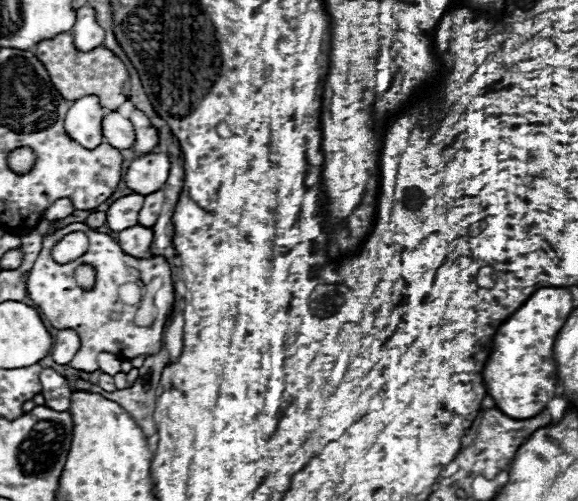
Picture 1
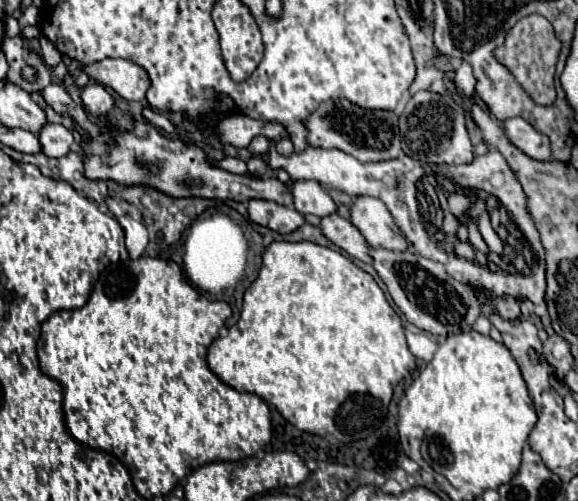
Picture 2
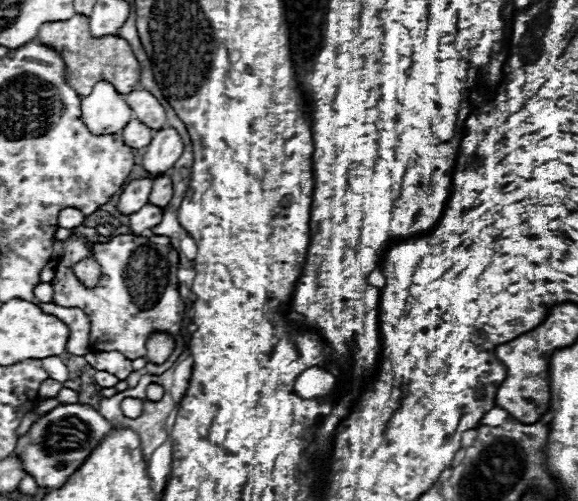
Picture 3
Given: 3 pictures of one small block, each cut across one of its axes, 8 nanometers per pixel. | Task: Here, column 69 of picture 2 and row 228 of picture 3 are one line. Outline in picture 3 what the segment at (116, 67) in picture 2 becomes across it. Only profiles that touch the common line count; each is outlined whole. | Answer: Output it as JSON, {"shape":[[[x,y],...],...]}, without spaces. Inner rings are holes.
{"shape":[[[66,208],[66,210],[60,210],[58,226],[72,230],[72,228],[80,226],[80,224],[82,224],[82,220],[84,220],[84,214],[82,214],[80,210],[76,210],[76,208]]]}

